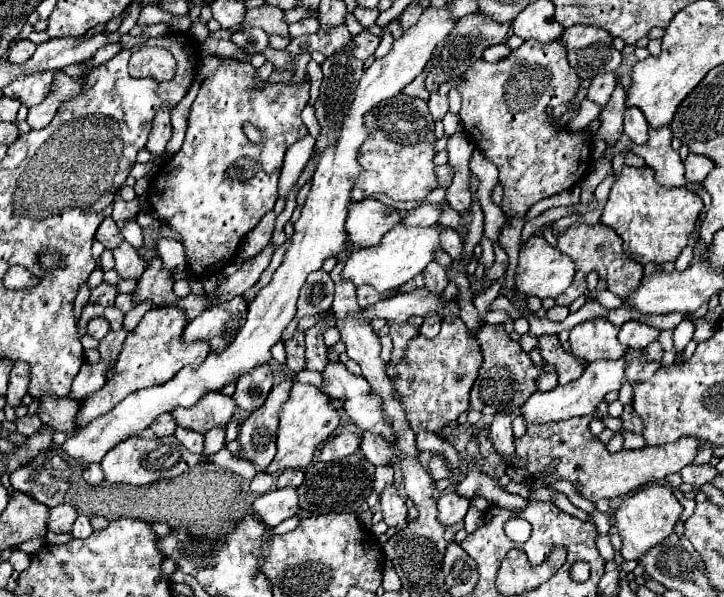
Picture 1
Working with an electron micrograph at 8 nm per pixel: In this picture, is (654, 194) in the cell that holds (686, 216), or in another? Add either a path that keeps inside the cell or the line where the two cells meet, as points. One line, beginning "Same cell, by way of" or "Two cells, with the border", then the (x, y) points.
Same cell, by way of (660, 206)

